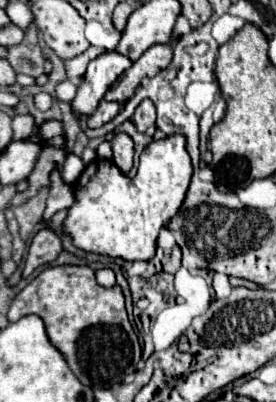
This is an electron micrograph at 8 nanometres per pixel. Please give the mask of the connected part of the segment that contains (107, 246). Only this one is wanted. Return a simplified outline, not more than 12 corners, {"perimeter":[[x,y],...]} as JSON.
{"perimeter":[[179,134],[152,141],[138,173],[96,159],[64,229],[82,251],[150,261],[184,203]]}

